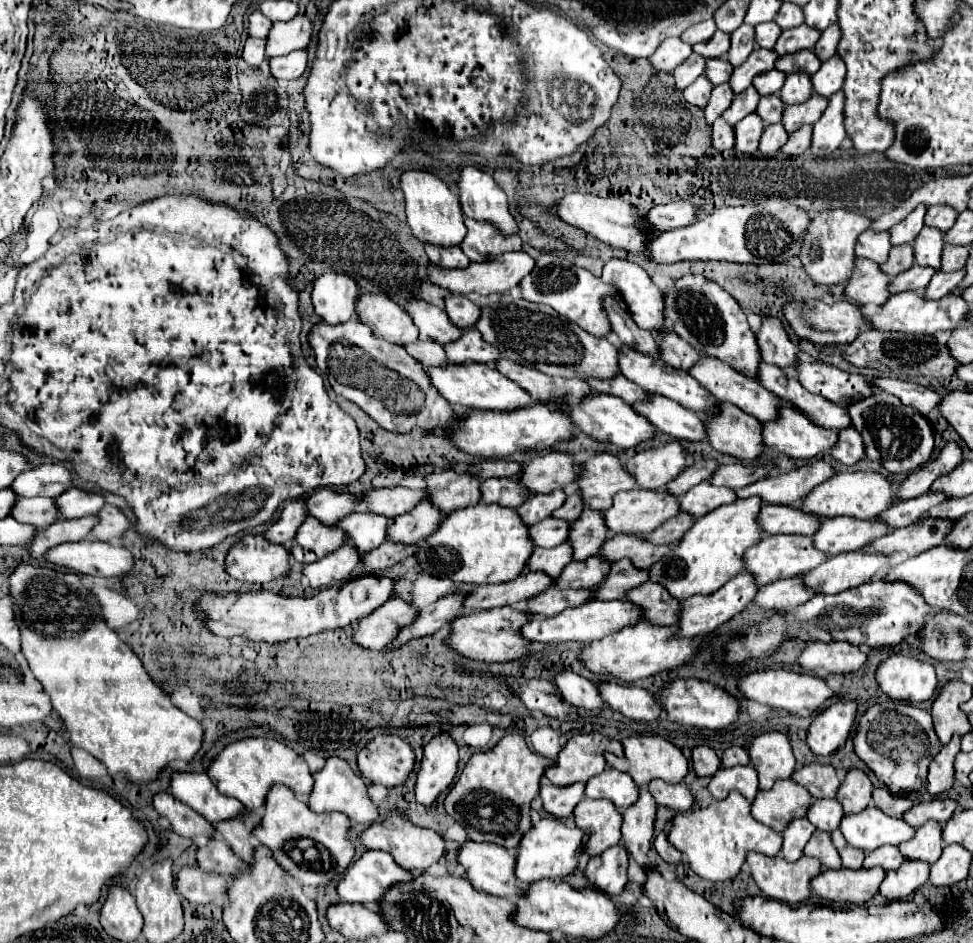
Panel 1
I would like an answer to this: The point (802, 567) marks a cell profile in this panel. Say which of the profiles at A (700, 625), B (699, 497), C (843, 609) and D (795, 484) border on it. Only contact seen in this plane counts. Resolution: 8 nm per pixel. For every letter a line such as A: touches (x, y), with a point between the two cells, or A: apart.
A: touches (753, 575)
B: apart
C: apart
D: apart

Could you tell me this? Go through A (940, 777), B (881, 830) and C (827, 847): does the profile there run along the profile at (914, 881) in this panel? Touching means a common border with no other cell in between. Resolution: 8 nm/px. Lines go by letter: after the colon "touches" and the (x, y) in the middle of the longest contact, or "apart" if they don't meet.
A: apart
B: apart
C: apart

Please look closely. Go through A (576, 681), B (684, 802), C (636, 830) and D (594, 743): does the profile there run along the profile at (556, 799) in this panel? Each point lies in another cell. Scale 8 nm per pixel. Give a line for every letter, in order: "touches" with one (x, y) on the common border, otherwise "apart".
A: apart
B: apart
C: apart
D: touches (567, 784)

